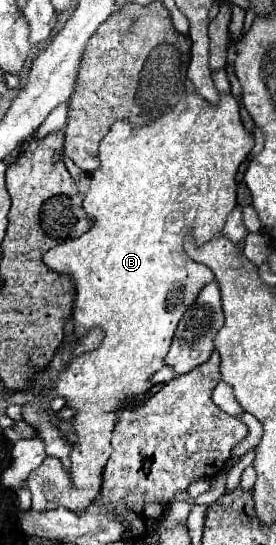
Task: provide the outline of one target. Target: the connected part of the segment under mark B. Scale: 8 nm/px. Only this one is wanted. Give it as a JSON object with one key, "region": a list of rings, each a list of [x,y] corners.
{"region":[[[196,91],[186,93],[176,105],[146,125],[132,127],[128,121],[116,121],[108,135],[100,141],[100,165],[90,173],[90,189],[84,197],[84,209],[94,217],[94,225],[82,237],[64,241],[42,257],[46,267],[58,273],[68,273],[76,283],[76,335],[82,335],[92,327],[102,327],[104,343],[88,355],[72,359],[72,365],[60,369],[58,373],[54,391],[68,399],[68,407],[76,409],[72,427],[76,429],[78,443],[70,455],[72,471],[64,471],[58,459],[46,459],[28,477],[32,507],[38,511],[66,507],[74,513],[84,513],[84,509],[98,495],[102,469],[112,453],[110,435],[118,415],[146,399],[146,391],[152,387],[150,377],[164,367],[164,355],[170,347],[178,321],[196,301],[202,287],[214,281],[214,273],[208,267],[194,263],[184,253],[184,235],[192,231],[192,235],[198,237],[198,245],[204,245],[214,235],[222,233],[226,217],[236,205],[238,167],[248,157],[252,147],[254,137],[242,125],[240,107],[234,95],[220,93],[220,101],[210,105]]]}

